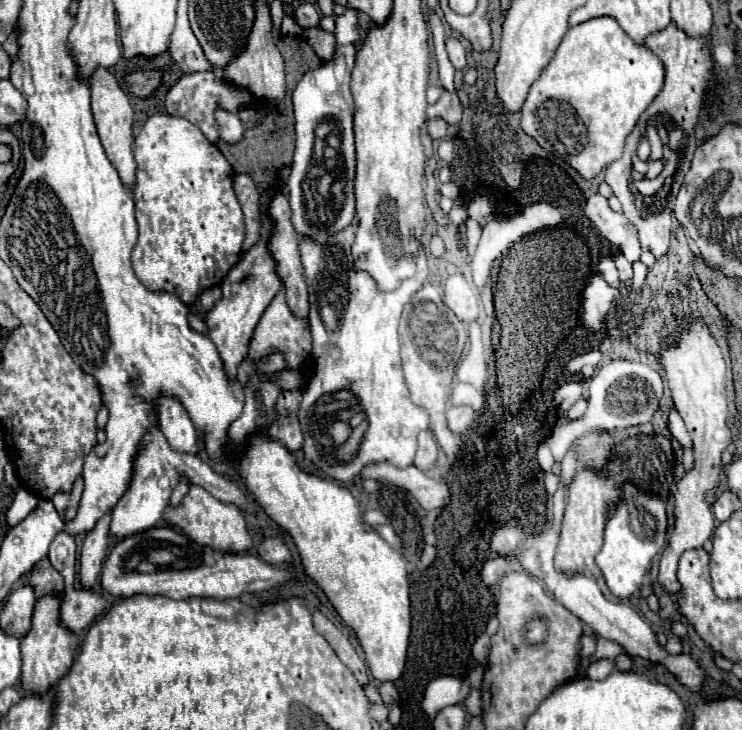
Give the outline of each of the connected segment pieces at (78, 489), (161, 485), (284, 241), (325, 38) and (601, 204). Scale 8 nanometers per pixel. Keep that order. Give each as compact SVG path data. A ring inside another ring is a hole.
M79 477L75 481L71 493L63 493L63 499L51 499L53 505L55 505L55 511L61 515L63 521L71 521L75 517L77 507L79 507L79 499L81 499L81 493L83 493L83 479Z
M155 427L145 435L145 439L139 447L139 455L135 459L135 473L133 473L133 481L131 481L129 491L123 495L123 499L119 499L119 503L111 511L109 533L113 537L129 537L129 535L135 535L139 531L147 531L147 529L155 527L161 521L161 515L163 515L165 507L169 505L171 491L179 483L181 475L187 475L189 483L201 485L203 489L207 489L211 495L215 495L223 503L235 503L243 511L255 511L257 509L257 505L249 499L249 495L241 487L237 487L235 483L217 475L199 457L171 449L167 439L163 439L163 433L159 431L159 427Z
M283 191L271 201L271 219L275 219L275 235L271 237L271 255L275 255L279 277L287 287L287 303L299 317L307 317L307 285L303 267L299 263L299 249L295 229L291 225L289 201Z
M313 27L311 29L305 29L303 37L307 43L315 49L315 53L317 53L323 61L333 59L333 53L335 53L335 47L337 47L333 33Z
M593 193L587 199L585 215L591 219L591 223L599 229L599 233L605 239L609 239L613 245L617 245L621 249L621 253L625 255L625 259L629 263L639 261L641 247L639 247L639 239L635 235L635 227L631 227L631 223L627 221L627 217L623 213L613 211L603 195Z

